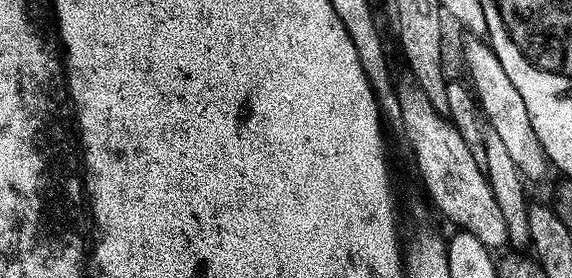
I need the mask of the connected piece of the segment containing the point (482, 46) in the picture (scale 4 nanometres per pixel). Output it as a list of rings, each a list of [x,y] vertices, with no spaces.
[[[480,38],[468,39],[472,40],[464,44],[464,64],[468,67],[468,76],[472,79],[470,88],[487,127],[502,138],[507,153],[513,158],[514,166],[522,177],[528,180],[542,179],[550,169],[550,161],[538,142],[538,134],[534,134],[534,126],[530,126],[530,114],[526,114],[522,94],[514,90],[514,82],[510,82],[506,70],[502,70],[502,62],[498,62],[491,44]]]

